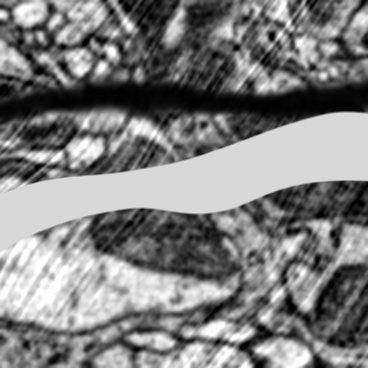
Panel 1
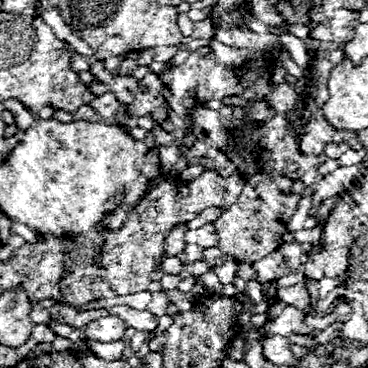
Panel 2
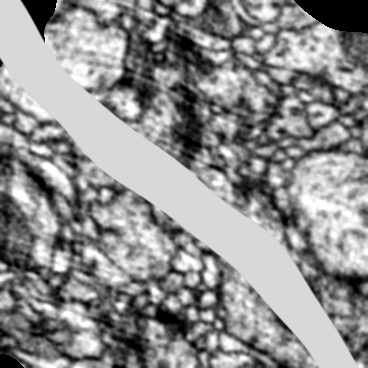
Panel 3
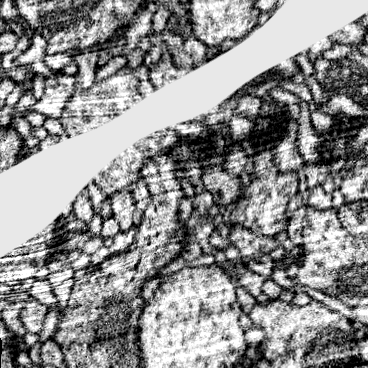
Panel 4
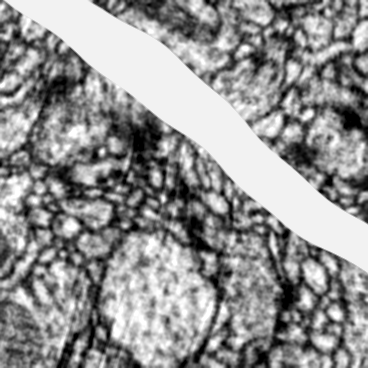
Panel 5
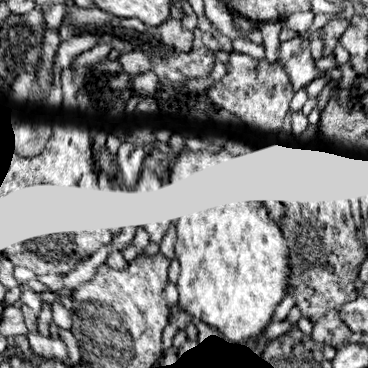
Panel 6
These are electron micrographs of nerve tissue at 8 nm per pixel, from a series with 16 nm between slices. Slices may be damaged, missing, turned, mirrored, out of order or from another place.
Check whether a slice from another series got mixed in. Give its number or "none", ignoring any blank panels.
1

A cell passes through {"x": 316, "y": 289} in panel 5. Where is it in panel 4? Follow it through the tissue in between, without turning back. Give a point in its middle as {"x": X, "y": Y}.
{"x": 32, "y": 313}

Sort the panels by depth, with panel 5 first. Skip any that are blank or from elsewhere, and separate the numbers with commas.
5, 3, 2, 6, 4

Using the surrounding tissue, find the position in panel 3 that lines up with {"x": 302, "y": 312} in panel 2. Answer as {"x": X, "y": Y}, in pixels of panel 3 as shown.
{"x": 62, "y": 302}

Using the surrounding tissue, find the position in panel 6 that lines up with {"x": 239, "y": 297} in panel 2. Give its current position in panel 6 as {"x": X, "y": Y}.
{"x": 321, "y": 104}

